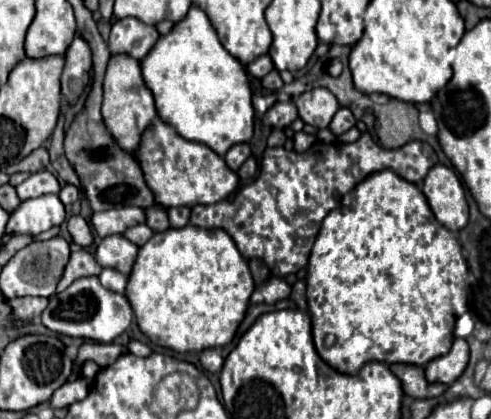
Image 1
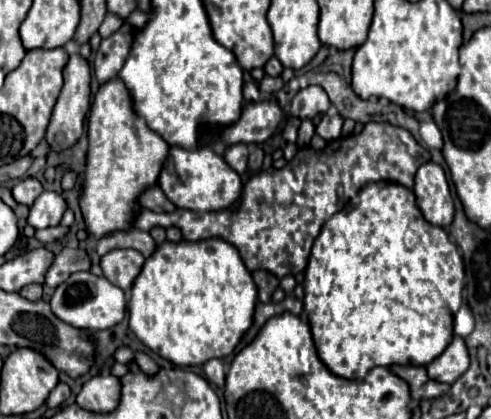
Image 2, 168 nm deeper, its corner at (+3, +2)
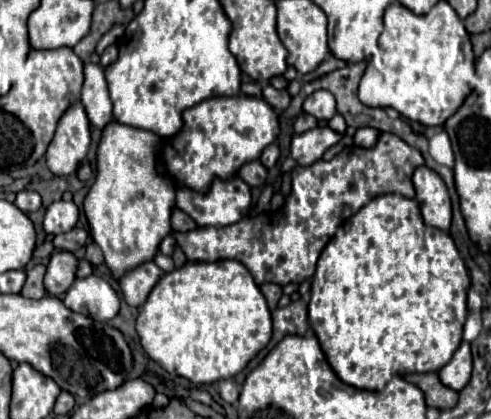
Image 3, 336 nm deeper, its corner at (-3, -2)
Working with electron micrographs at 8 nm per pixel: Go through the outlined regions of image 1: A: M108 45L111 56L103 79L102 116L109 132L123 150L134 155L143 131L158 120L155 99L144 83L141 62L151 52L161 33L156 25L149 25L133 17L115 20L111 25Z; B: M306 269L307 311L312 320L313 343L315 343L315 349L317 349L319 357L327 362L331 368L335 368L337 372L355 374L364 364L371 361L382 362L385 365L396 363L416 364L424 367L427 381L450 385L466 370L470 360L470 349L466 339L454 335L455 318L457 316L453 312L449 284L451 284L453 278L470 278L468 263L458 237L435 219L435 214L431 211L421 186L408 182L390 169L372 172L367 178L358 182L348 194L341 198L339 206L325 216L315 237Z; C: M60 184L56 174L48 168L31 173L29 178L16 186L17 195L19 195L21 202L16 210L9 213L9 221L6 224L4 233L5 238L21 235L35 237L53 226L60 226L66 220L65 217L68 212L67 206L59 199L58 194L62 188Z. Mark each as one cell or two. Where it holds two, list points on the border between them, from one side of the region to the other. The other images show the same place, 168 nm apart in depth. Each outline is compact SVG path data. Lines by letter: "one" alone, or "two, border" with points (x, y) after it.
A: two, border (111, 55), (122, 51), (139, 61)
B: two, border (455, 336), (449, 349), (443, 355), (434, 357), (424, 367)
C: two, border (57, 195), (47, 193), (21, 201)

